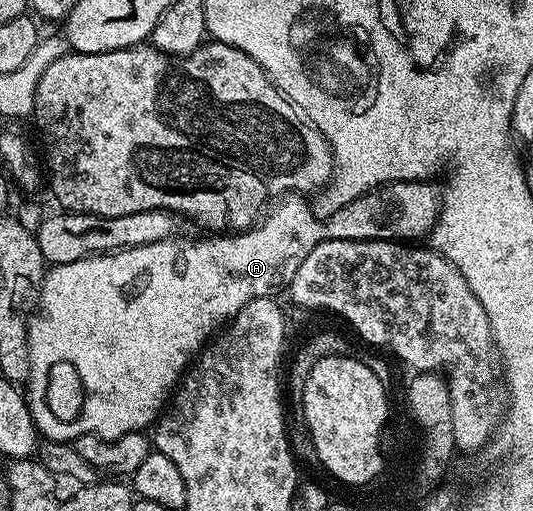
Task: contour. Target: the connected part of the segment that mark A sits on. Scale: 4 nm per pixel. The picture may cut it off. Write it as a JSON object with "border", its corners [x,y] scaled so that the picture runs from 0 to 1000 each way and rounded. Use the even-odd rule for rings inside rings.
{"border":[[[780,350],[777,354],[734,354],[728,362],[709,362],[685,382],[660,386],[653,401],[640,403],[625,423],[612,427],[612,431],[593,431],[589,434],[593,438],[591,450],[585,456],[587,409],[580,399],[578,387],[568,382],[538,382],[518,399],[525,401],[508,419],[503,415],[477,444],[441,452],[432,460],[385,460],[392,464],[381,464],[373,474],[356,472],[351,464],[336,464],[338,460],[323,460],[300,472],[259,479],[248,487],[225,487],[214,495],[189,495],[176,503],[154,503],[137,515],[94,521],[88,536],[81,542],[81,566],[73,573],[71,605],[58,614],[51,632],[51,677],[54,679],[54,718],[58,724],[47,748],[47,775],[54,804],[62,812],[62,828],[68,840],[90,863],[137,867],[146,855],[161,847],[173,847],[199,863],[210,863],[227,851],[257,847],[289,834],[295,818],[315,791],[325,763],[334,755],[347,724],[364,708],[375,685],[390,673],[398,654],[413,640],[424,638],[433,622],[452,609],[452,601],[460,601],[460,593],[467,593],[475,585],[490,585],[492,581],[516,581],[522,575],[522,566],[537,568],[544,560],[550,538],[557,538],[557,523],[565,523],[565,515],[572,515],[572,499],[580,499],[580,491],[587,491],[587,483],[595,483],[595,476],[615,468],[779,476],[788,468],[799,466],[807,458],[809,446],[814,444],[816,434],[824,429],[824,411],[827,407],[826,364],[809,360],[816,358],[801,350]],[[111,714],[133,716],[128,718],[126,730],[118,730],[118,722]]]}

